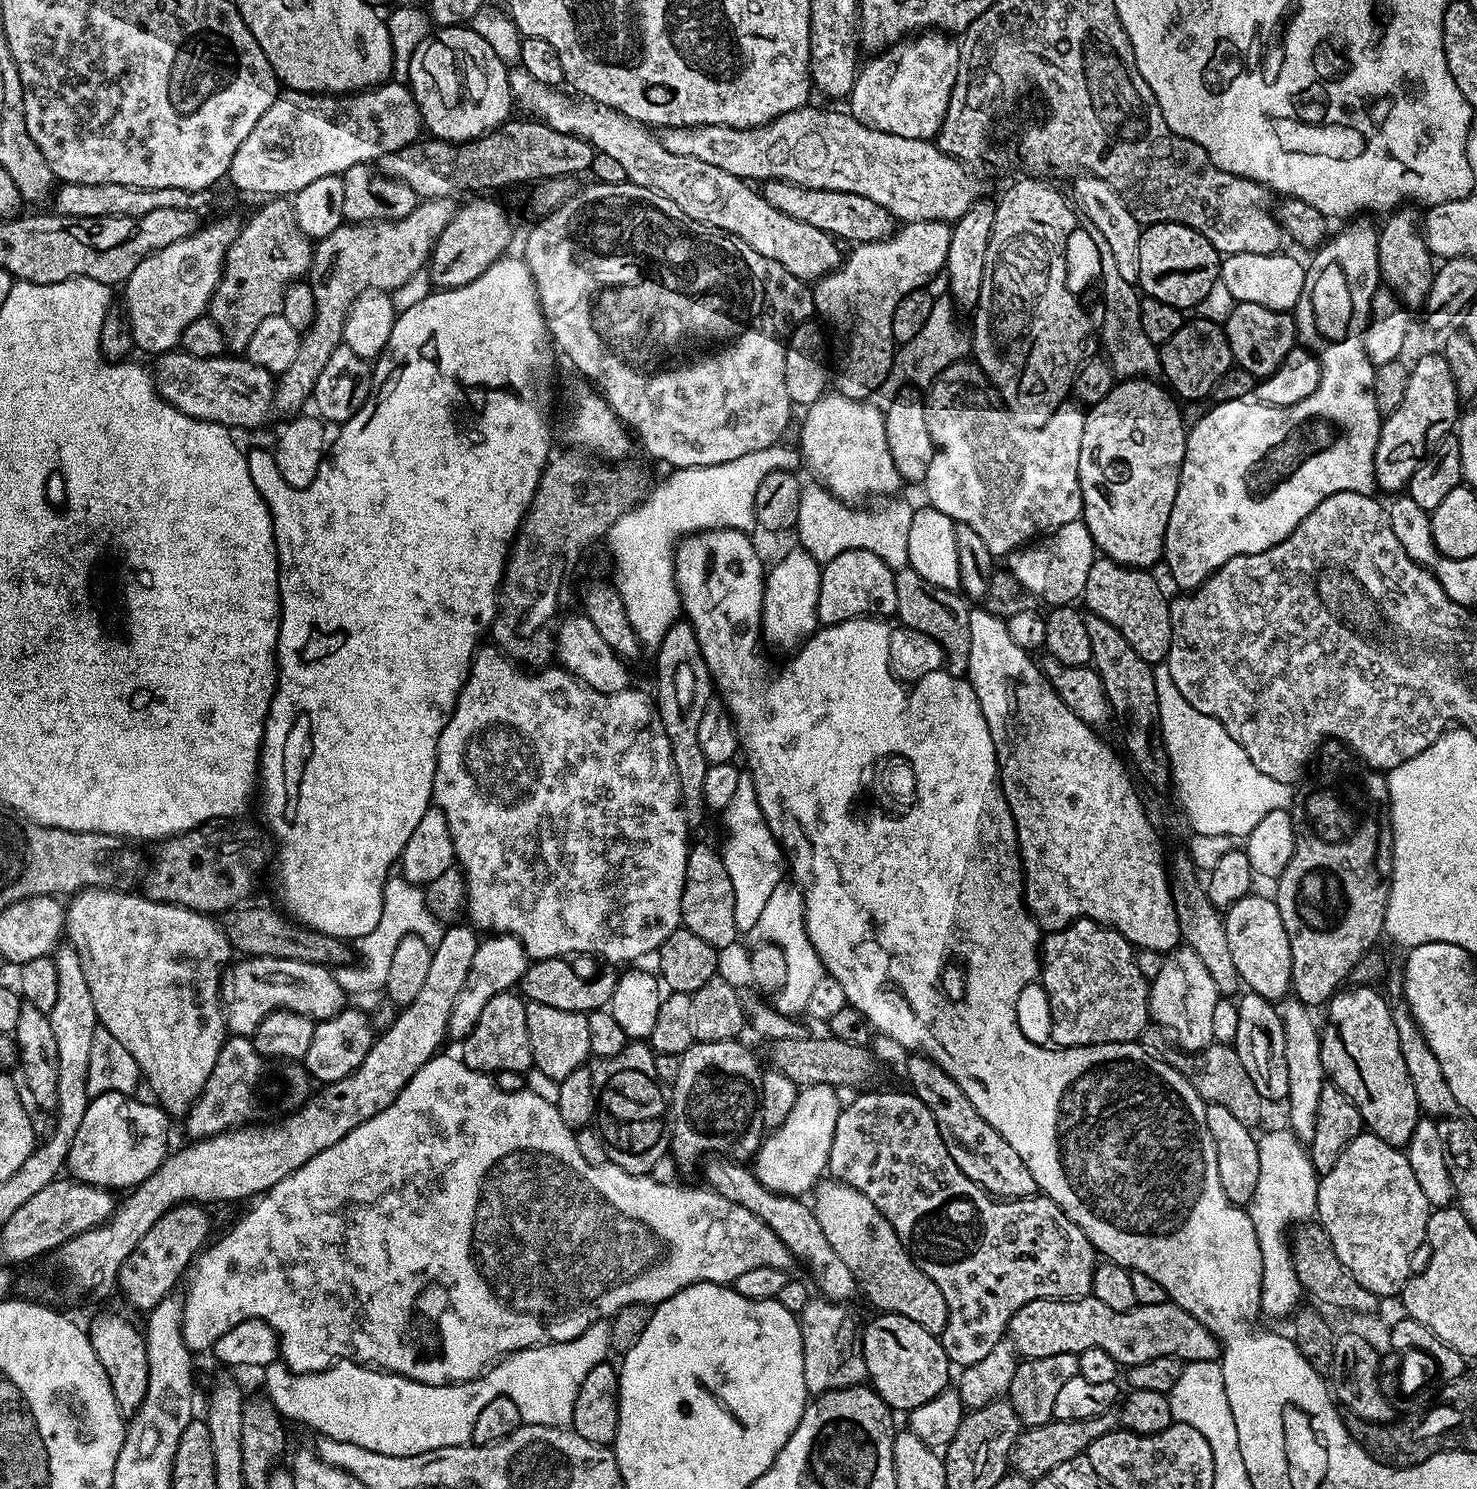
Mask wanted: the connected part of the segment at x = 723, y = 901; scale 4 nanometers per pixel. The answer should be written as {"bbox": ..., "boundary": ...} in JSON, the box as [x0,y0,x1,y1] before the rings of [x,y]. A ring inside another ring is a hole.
{"bbox":[680,844,738,950],"boundary":[[[708,844],[691,845],[686,862],[686,878],[680,903],[680,922],[690,929],[702,942],[710,942],[717,950],[724,950],[738,939],[734,922],[734,886],[730,874],[726,874],[723,855],[712,852]]]}

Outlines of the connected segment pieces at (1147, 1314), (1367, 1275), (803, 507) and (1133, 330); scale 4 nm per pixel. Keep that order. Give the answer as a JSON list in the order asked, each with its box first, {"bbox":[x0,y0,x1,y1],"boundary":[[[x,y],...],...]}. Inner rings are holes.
[{"bbox":[1006,1298,1222,1366],"boundary":[[[1095,1298],[1035,1300],[1026,1302],[1010,1318],[1006,1336],[1015,1351],[1029,1360],[1101,1348],[1121,1366],[1150,1362],[1150,1358],[1162,1358],[1162,1354],[1174,1354],[1185,1362],[1216,1362],[1222,1351],[1214,1333],[1171,1302],[1142,1304],[1129,1312],[1119,1312]]]},{"bbox":[1315,1131,1430,1298],"boundary":[[[1361,1131],[1360,1136],[1342,1150],[1342,1158],[1338,1158],[1334,1170],[1319,1177],[1315,1215],[1326,1234],[1330,1234],[1330,1242],[1334,1242],[1334,1250],[1342,1266],[1350,1270],[1359,1284],[1366,1286],[1366,1290],[1378,1298],[1399,1297],[1403,1293],[1409,1276],[1414,1272],[1412,1259],[1428,1235],[1430,1206],[1426,1202],[1426,1194],[1422,1194],[1418,1186],[1418,1178],[1414,1178],[1414,1170],[1410,1170],[1407,1155],[1401,1149],[1382,1142],[1382,1138],[1373,1132]]]},{"bbox":[795,482,915,570],"boundary":[[[818,482],[801,487],[801,501],[798,506],[798,522],[795,531],[797,543],[821,564],[828,563],[850,549],[866,549],[876,554],[893,570],[908,564],[911,519],[915,512],[913,505],[892,498],[878,510],[855,508],[838,500]]]},{"bbox":[1082,219,1160,378],"boundary":[[[1085,219],[1082,227],[1095,243],[1100,254],[1101,274],[1098,281],[1100,300],[1104,303],[1104,317],[1100,320],[1100,336],[1104,339],[1104,352],[1108,364],[1112,367],[1116,378],[1152,378],[1160,372],[1160,348],[1150,338],[1146,338],[1146,330],[1142,330],[1142,314],[1140,313],[1141,293],[1133,284],[1122,278],[1118,270],[1118,262],[1114,262],[1107,239],[1099,233],[1092,222]]]}]

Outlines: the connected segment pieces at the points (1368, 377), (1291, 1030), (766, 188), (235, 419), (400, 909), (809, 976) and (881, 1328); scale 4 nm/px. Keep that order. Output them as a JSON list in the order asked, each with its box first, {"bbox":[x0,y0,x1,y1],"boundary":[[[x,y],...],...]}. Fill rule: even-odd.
[{"bbox":[1162,222,1382,590],"boundary":[[[1354,222],[1345,223],[1348,225],[1336,237],[1333,235],[1313,255],[1317,256],[1313,258],[1312,265],[1310,263],[1307,265],[1302,294],[1298,298],[1294,309],[1296,334],[1299,343],[1307,348],[1309,352],[1316,355],[1320,363],[1322,378],[1318,382],[1318,390],[1314,390],[1314,394],[1310,394],[1310,398],[1302,398],[1302,402],[1294,402],[1294,406],[1282,406],[1281,408],[1278,406],[1266,406],[1259,402],[1253,402],[1248,398],[1212,404],[1208,413],[1202,418],[1198,418],[1198,422],[1187,429],[1184,438],[1182,470],[1178,478],[1178,494],[1174,494],[1174,506],[1170,510],[1170,522],[1166,522],[1164,555],[1162,557],[1163,563],[1165,565],[1168,563],[1168,572],[1172,575],[1173,582],[1180,587],[1180,590],[1199,588],[1200,585],[1208,581],[1210,574],[1214,574],[1223,564],[1230,562],[1230,558],[1238,558],[1246,554],[1258,554],[1262,550],[1270,550],[1270,546],[1276,546],[1278,542],[1285,540],[1296,529],[1298,522],[1302,522],[1302,518],[1306,518],[1306,514],[1310,514],[1316,509],[1318,502],[1330,498],[1330,494],[1357,492],[1358,494],[1371,496],[1377,491],[1376,475],[1374,474],[1374,454],[1380,437],[1382,413],[1380,413],[1378,406],[1374,402],[1376,365],[1370,362],[1370,358],[1364,349],[1364,331],[1372,315],[1372,299],[1376,289],[1381,287],[1382,284],[1380,267],[1378,266],[1378,246],[1376,245],[1378,232],[1375,227],[1371,228],[1368,224],[1350,223]]]},{"bbox":[1280,998,1326,1146],"boundary":[[[1288,998],[1283,1001],[1280,1016],[1284,1020],[1284,1033],[1286,1034],[1286,1066],[1290,1086],[1288,1087],[1287,1127],[1296,1135],[1305,1146],[1311,1144],[1314,1138],[1314,1124],[1318,1122],[1318,1098],[1322,1094],[1322,1086],[1326,1083],[1326,1073],[1320,1057],[1321,1029],[1316,1028],[1313,1009],[1303,1004],[1301,1000]]]},{"bbox":[762,180,898,246],"boundary":[[[766,180],[762,184],[762,195],[770,206],[774,206],[774,210],[782,210],[782,214],[798,218],[798,222],[818,226],[818,230],[837,241],[849,240],[849,245],[852,246],[887,240],[898,228],[895,216],[878,206],[878,202],[862,198],[862,194],[846,194],[842,190],[814,190],[781,180]]]},{"bbox":[151,350,276,430],"boundary":[[[173,350],[164,352],[161,356],[155,357],[154,364],[156,368],[151,369],[152,379],[156,382],[156,393],[161,396],[170,406],[174,406],[182,414],[186,414],[195,420],[205,420],[206,422],[214,422],[215,424],[223,424],[229,430],[237,430],[236,428],[260,428],[268,420],[268,415],[273,415],[274,401],[276,399],[276,380],[273,373],[266,371],[262,366],[250,363],[246,358],[241,358],[236,354],[225,354],[215,356],[214,358],[194,358],[194,354],[186,354],[183,350]]]},{"bbox":[335,876,443,995],"boundary":[[[401,876],[389,877],[383,890],[382,914],[379,924],[370,934],[361,936],[356,944],[362,964],[347,964],[335,969],[336,981],[342,986],[344,992],[352,995],[383,991],[395,947],[404,936],[409,936],[420,930],[419,922],[424,922],[426,928],[424,937],[427,944],[435,947],[441,941],[443,927],[430,916],[425,906],[423,889],[419,885],[406,882]]]},{"bbox":[751,878,826,1010],"boundary":[[[785,878],[778,886],[774,886],[774,891],[770,894],[770,899],[766,901],[765,908],[758,922],[752,927],[751,935],[761,941],[777,944],[786,954],[788,963],[788,973],[783,991],[789,992],[792,996],[780,994],[775,997],[775,1007],[781,1010],[792,1010],[796,1008],[803,1010],[806,1006],[806,998],[810,994],[810,986],[818,978],[822,978],[826,973],[810,938],[806,934],[806,922],[804,921],[804,894],[800,891],[800,885],[791,879]],[[808,967],[808,968],[807,968]],[[777,999],[777,1000],[776,1000]]]},{"bbox":[862,1312,950,1414],"boundary":[[[880,1312],[869,1324],[863,1325],[862,1339],[871,1387],[875,1388],[876,1393],[887,1402],[888,1407],[897,1413],[907,1414],[912,1409],[922,1406],[922,1402],[930,1402],[930,1398],[934,1398],[949,1387],[950,1365],[946,1350],[940,1345],[937,1333],[928,1332],[922,1326],[918,1326],[918,1322],[910,1322],[910,1318],[902,1318],[893,1312]]]}]

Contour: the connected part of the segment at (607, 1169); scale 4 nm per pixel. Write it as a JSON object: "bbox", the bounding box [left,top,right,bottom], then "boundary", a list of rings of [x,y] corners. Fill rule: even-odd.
{"bbox":[180,1054,794,1386],"boundary":[[[437,1054],[431,1060],[426,1062],[426,1066],[422,1066],[422,1070],[418,1070],[418,1074],[414,1074],[414,1078],[410,1078],[410,1082],[406,1082],[406,1086],[398,1094],[398,1098],[394,1098],[394,1102],[390,1106],[386,1106],[386,1110],[382,1110],[378,1114],[374,1114],[374,1118],[370,1118],[366,1122],[362,1122],[362,1126],[358,1126],[354,1130],[350,1130],[346,1134],[346,1138],[342,1138],[338,1142],[334,1142],[334,1146],[330,1146],[326,1150],[322,1150],[322,1154],[318,1154],[314,1158],[310,1158],[310,1162],[306,1162],[298,1170],[294,1170],[286,1178],[282,1178],[282,1182],[278,1182],[274,1187],[268,1189],[255,1201],[256,1208],[252,1208],[216,1245],[213,1243],[207,1247],[195,1261],[194,1267],[190,1272],[190,1279],[187,1281],[188,1293],[183,1293],[182,1307],[180,1309],[180,1325],[182,1326],[182,1334],[184,1342],[190,1351],[194,1354],[200,1352],[207,1353],[218,1342],[218,1338],[222,1338],[222,1334],[226,1334],[234,1326],[238,1326],[238,1322],[246,1322],[247,1320],[261,1320],[266,1322],[274,1329],[276,1335],[280,1337],[280,1356],[283,1363],[287,1364],[288,1371],[293,1374],[302,1372],[323,1372],[325,1368],[333,1367],[337,1362],[355,1362],[365,1366],[378,1366],[382,1360],[382,1347],[385,1346],[385,1336],[389,1334],[390,1329],[394,1330],[394,1346],[397,1350],[396,1360],[399,1375],[408,1377],[409,1380],[417,1380],[419,1384],[426,1386],[446,1386],[447,1384],[465,1384],[468,1380],[474,1380],[481,1372],[485,1371],[489,1366],[495,1365],[497,1361],[508,1355],[509,1352],[521,1352],[524,1348],[537,1348],[540,1344],[561,1344],[562,1342],[570,1342],[574,1338],[578,1338],[583,1332],[594,1323],[595,1320],[601,1318],[611,1318],[622,1306],[630,1306],[631,1304],[650,1304],[657,1305],[661,1300],[670,1298],[678,1290],[682,1290],[691,1284],[697,1284],[700,1280],[710,1280],[713,1282],[734,1282],[738,1278],[738,1274],[746,1274],[746,1270],[755,1270],[758,1266],[770,1266],[771,1268],[791,1269],[794,1264],[792,1252],[788,1249],[780,1239],[774,1234],[774,1230],[770,1230],[770,1226],[766,1226],[766,1222],[762,1222],[762,1218],[754,1218],[754,1214],[750,1214],[750,1210],[746,1210],[746,1206],[738,1206],[731,1204],[726,1198],[722,1198],[722,1194],[712,1191],[707,1186],[701,1188],[683,1188],[682,1185],[663,1184],[660,1180],[652,1180],[651,1175],[635,1176],[626,1170],[622,1170],[616,1164],[611,1162],[607,1164],[591,1164],[586,1162],[586,1158],[582,1158],[582,1153],[578,1150],[578,1142],[576,1141],[573,1129],[566,1126],[566,1122],[562,1122],[562,1114],[558,1114],[558,1110],[554,1104],[546,1102],[546,1098],[538,1098],[538,1094],[523,1090],[520,1092],[507,1092],[499,1088],[497,1081],[491,1075],[483,1072],[475,1072],[470,1070],[470,1066],[466,1066],[463,1059],[452,1056],[444,1056],[445,1054]],[[648,1224],[652,1224],[658,1232],[662,1232],[662,1236],[668,1240],[670,1244],[670,1256],[668,1260],[662,1264],[662,1268],[654,1268],[648,1272]],[[417,1312],[420,1316],[425,1316],[430,1323],[436,1327],[436,1332],[440,1335],[440,1340],[444,1343],[444,1360],[420,1360],[420,1356],[411,1348],[410,1345],[404,1344],[404,1335],[408,1332],[408,1323],[412,1320],[412,1315]]]}

